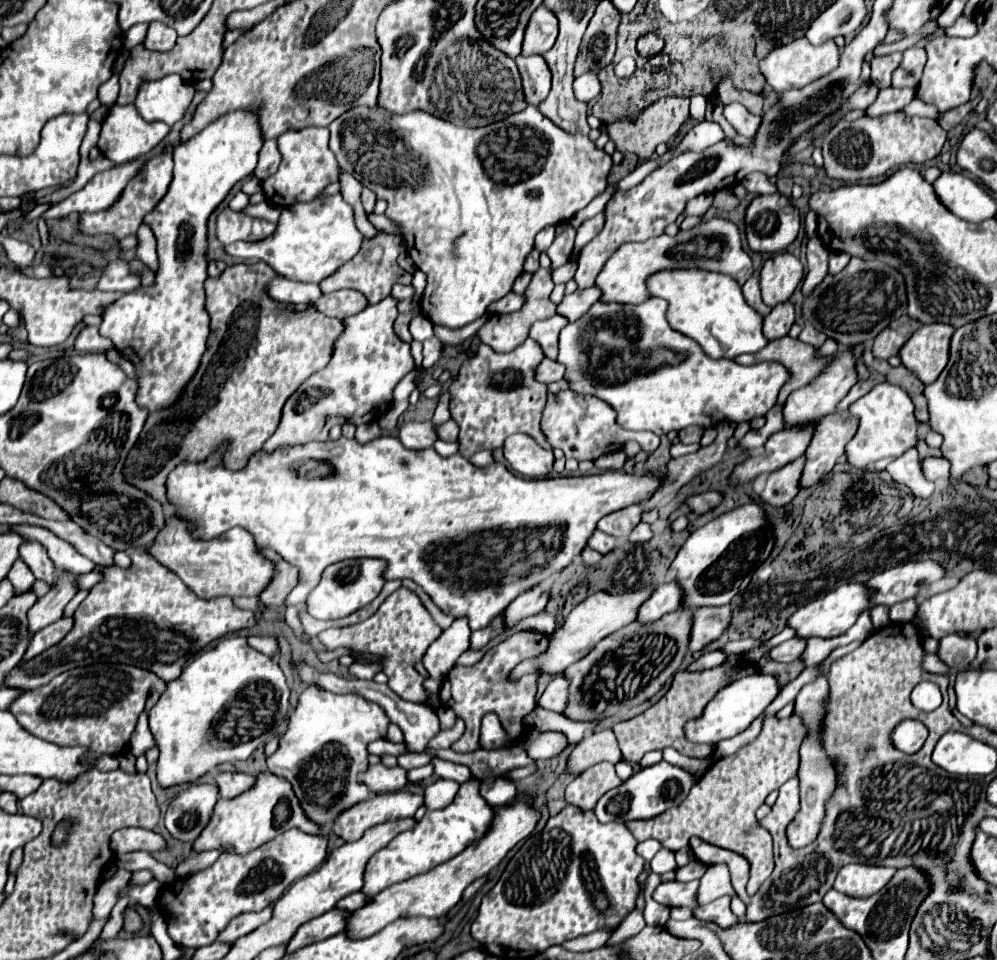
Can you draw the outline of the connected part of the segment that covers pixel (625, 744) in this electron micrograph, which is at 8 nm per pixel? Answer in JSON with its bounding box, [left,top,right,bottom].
[612,663,758,763]

